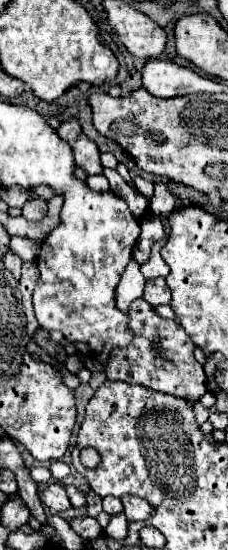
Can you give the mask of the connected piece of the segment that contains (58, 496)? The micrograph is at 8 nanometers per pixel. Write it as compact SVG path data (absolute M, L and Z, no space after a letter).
M51 482L51 484L45 484L43 490L41 490L41 502L55 514L71 508L71 502L67 498L67 492L65 492L65 486L59 484L59 482Z

